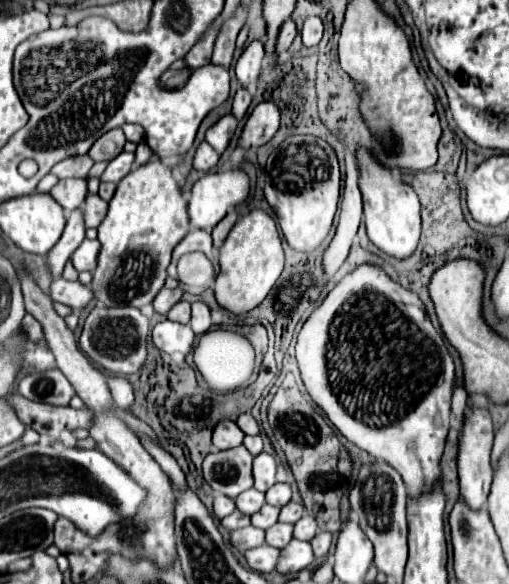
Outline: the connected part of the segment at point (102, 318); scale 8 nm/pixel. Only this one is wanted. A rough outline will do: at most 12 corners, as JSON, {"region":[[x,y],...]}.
{"region":[[95,306],[79,348],[105,372],[147,360],[149,318]]}

